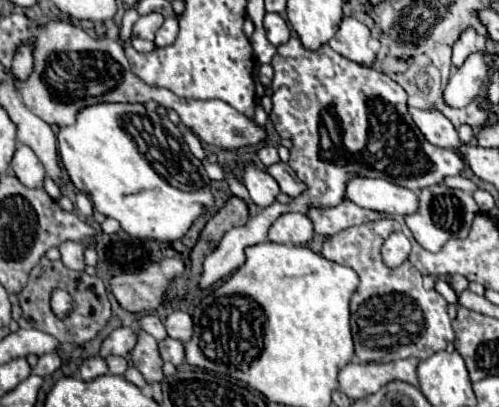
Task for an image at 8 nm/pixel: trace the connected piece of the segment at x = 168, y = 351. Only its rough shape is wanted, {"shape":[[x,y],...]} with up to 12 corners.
{"shape":[[166,337],[158,343],[160,355],[172,365],[184,363],[184,345]]}

